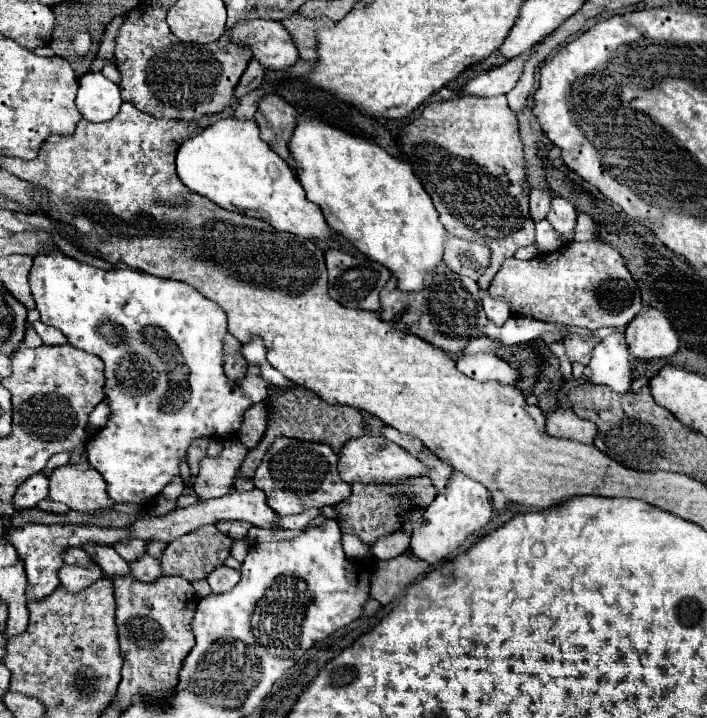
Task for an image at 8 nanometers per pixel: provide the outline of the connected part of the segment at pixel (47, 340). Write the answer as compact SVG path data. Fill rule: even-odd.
M37 320L35 324L33 324L33 328L37 330L37 334L41 336L41 340L43 340L43 344L49 344L49 346L55 346L55 344L65 344L67 342L67 338L57 330L57 328L53 328L53 326L47 326L47 324L43 324L41 320Z

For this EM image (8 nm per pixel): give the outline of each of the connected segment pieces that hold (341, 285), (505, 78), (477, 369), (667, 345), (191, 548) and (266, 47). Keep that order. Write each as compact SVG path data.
M333 248L325 252L325 262L329 270L329 296L333 300L337 300L345 308L361 308L361 310L373 310L373 312L381 310L379 292L391 276L391 272L383 264L347 254L341 250L333 250Z
M537 44L525 52L523 56L511 58L509 62L483 72L481 76L473 78L463 90L461 94L469 94L469 96L499 96L499 94L507 94L509 90L513 90L513 86L519 82L519 78L523 76L523 68L525 62L531 58L531 54L535 52Z
M477 352L477 354L463 354L457 360L457 368L479 382L499 382L499 384L517 384L521 382L521 372L511 368L505 360L491 352Z
M659 310L639 312L625 330L625 340L631 356L651 360L651 358L669 358L677 352L679 340L669 324L669 320Z
M201 526L201 528L197 528L197 530L193 530L193 532L167 544L167 548L163 550L163 554L159 558L161 572L165 576L181 576L189 582L203 580L203 578L207 578L207 574L211 574L217 566L221 566L225 562L225 558L231 552L233 542L235 540L221 534L215 526Z
M251 20L233 26L233 40L251 46L253 56L263 68L285 70L299 58L291 34L281 22Z

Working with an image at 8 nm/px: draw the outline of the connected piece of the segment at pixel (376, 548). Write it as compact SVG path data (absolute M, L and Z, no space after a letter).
M393 532L387 536L381 536L373 546L371 546L371 554L377 560L391 560L403 552L407 552L409 548L409 534L407 532Z

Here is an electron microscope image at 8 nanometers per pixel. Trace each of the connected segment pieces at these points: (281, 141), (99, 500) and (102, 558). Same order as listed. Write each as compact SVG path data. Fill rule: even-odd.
M277 94L261 96L257 102L255 124L261 130L261 138L277 152L289 166L293 166L293 158L289 154L287 142L297 124L295 108Z
M87 462L55 468L49 476L49 498L67 504L71 510L95 512L111 508L103 476Z
M83 544L81 548L93 558L93 562L101 564L101 568L105 572L105 578L129 576L129 564L125 560L121 560L121 556L113 550L113 546L107 546L107 544Z

